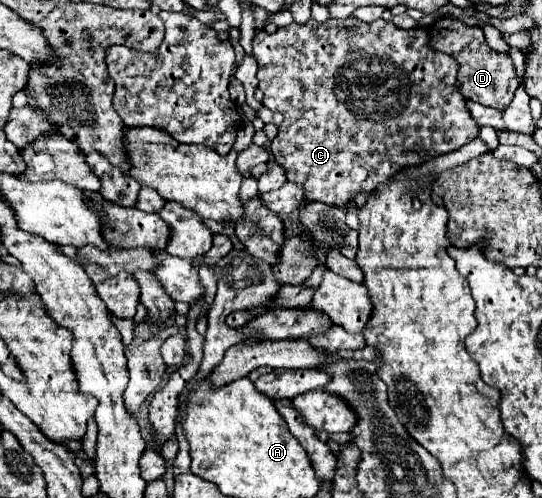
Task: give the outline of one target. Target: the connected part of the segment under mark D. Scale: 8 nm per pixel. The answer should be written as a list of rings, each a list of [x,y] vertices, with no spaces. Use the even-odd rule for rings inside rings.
[[[449,19],[449,25],[453,25],[453,29],[449,29],[449,33],[445,37],[445,43],[455,47],[455,49],[449,49],[449,55],[459,65],[459,71],[457,71],[459,91],[465,97],[469,97],[469,99],[473,99],[481,105],[495,107],[495,109],[507,109],[509,103],[513,101],[513,93],[519,85],[519,79],[515,75],[515,69],[513,69],[513,63],[511,63],[509,55],[489,49],[487,43],[485,43],[485,35],[479,33],[481,31],[479,27],[469,27],[469,25],[465,25],[461,21],[455,21],[455,19]],[[449,35],[453,35],[453,37],[449,37]],[[479,41],[483,41],[481,49],[479,49]]]

